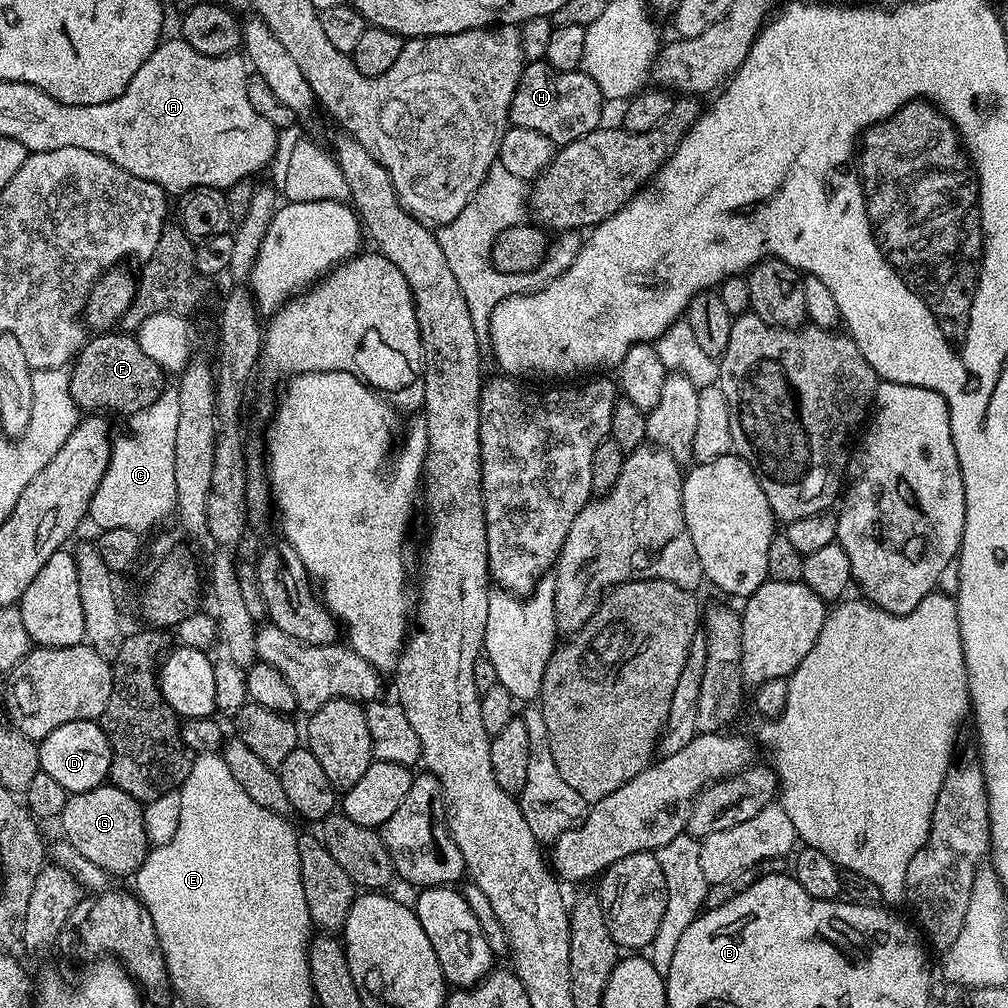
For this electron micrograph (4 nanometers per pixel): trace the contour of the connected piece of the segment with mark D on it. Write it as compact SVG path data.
M95 720L66 722L66 726L50 730L38 747L41 772L50 774L50 778L55 778L70 794L94 790L108 780L112 751L104 729Z

